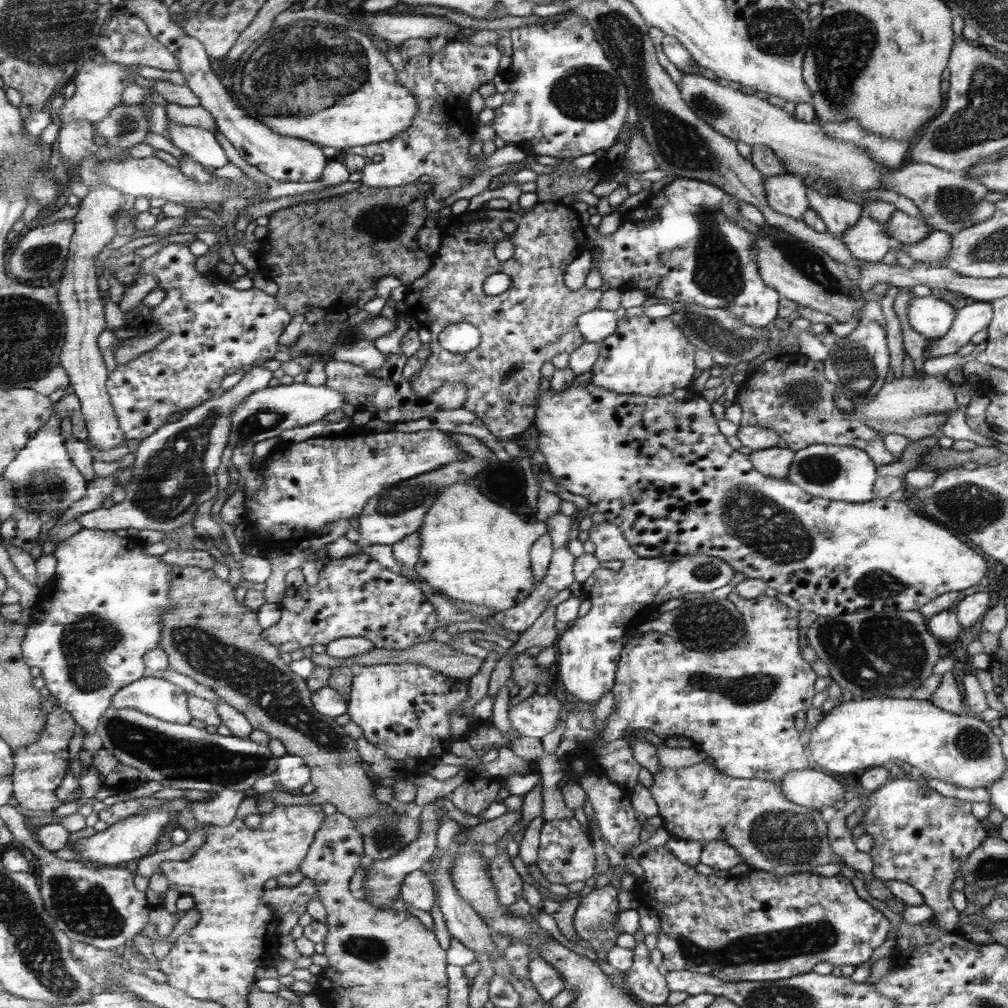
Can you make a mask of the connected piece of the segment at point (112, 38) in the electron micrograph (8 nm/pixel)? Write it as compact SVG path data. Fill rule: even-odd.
M122 8L116 10L110 22L105 25L105 31L98 37L98 52L107 60L124 65L143 64L160 70L179 70L179 58L149 31L144 20Z

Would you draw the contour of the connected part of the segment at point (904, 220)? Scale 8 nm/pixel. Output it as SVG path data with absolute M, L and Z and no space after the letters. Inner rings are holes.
M896 210L888 223L884 223L887 235L902 244L918 242L931 231L931 228L922 220L916 220L900 210Z

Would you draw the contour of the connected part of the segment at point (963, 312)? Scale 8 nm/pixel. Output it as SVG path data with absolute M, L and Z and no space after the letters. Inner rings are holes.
M975 301L955 312L950 330L924 351L924 360L948 356L970 343L972 336L988 328L994 311L991 301Z

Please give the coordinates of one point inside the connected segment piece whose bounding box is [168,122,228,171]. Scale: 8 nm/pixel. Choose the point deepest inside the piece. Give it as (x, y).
(201, 145)

